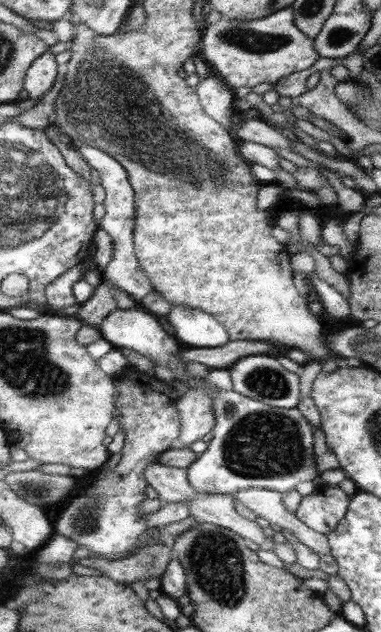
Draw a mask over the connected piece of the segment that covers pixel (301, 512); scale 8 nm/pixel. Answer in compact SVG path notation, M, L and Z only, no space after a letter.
M316 486L310 495L301 500L295 513L307 526L327 535L333 532L347 516L353 497L354 495L347 494L340 486Z

